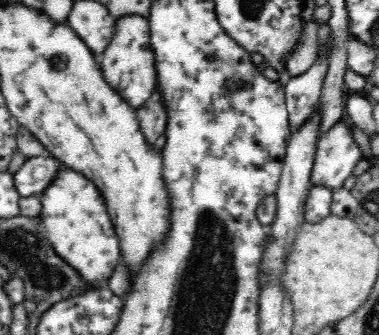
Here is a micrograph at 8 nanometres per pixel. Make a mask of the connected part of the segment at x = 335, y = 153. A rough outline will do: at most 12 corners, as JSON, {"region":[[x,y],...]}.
{"region":[[346,120],[319,138],[312,187],[342,187],[361,161]]}

